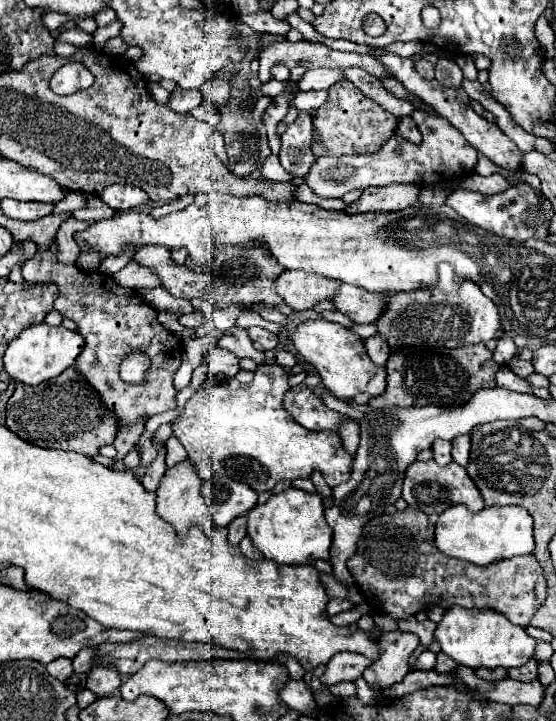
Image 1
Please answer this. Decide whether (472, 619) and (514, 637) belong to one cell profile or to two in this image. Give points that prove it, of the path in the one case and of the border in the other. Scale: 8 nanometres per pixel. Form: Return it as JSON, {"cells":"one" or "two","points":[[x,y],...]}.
{"cells":"one","points":[[501,619],[516,632]]}

